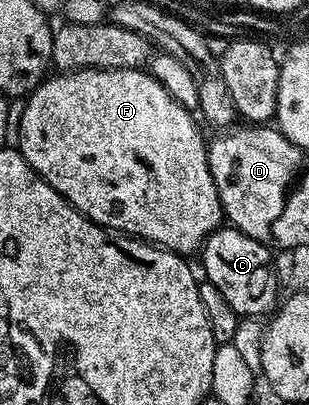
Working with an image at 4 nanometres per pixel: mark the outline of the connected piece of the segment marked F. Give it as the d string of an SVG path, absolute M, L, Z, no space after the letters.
M90 67L87 71L55 73L44 78L37 90L26 96L24 103L27 104L24 105L23 116L19 119L17 150L25 157L25 161L30 167L41 176L44 183L52 187L59 196L77 208L81 214L98 223L100 227L153 243L156 247L166 247L176 255L187 257L190 256L190 251L198 252L202 248L203 242L214 231L219 230L224 222L225 216L217 193L217 185L213 185L213 173L209 173L208 140L203 139L202 133L199 132L200 124L197 122L196 116L192 112L186 111L177 101L173 101L171 94L153 78L148 70Z

